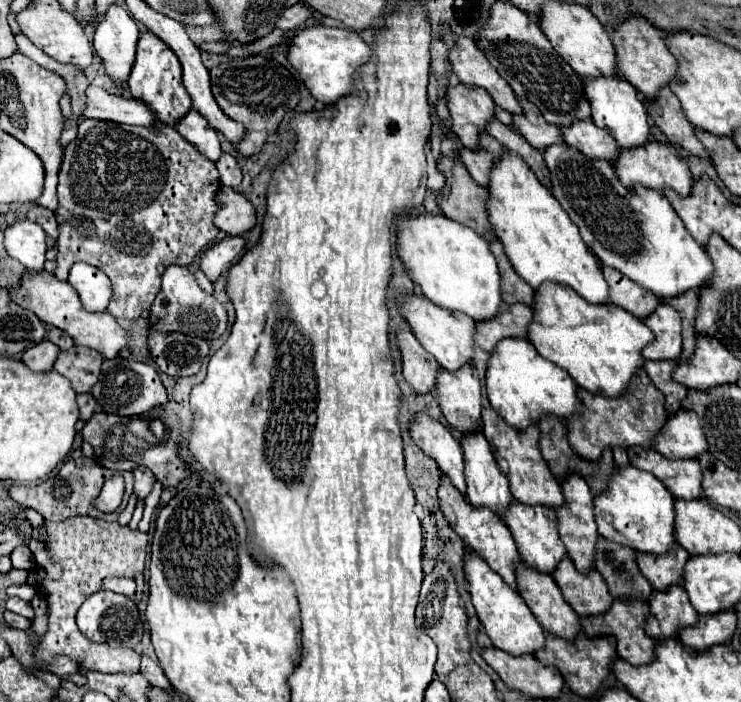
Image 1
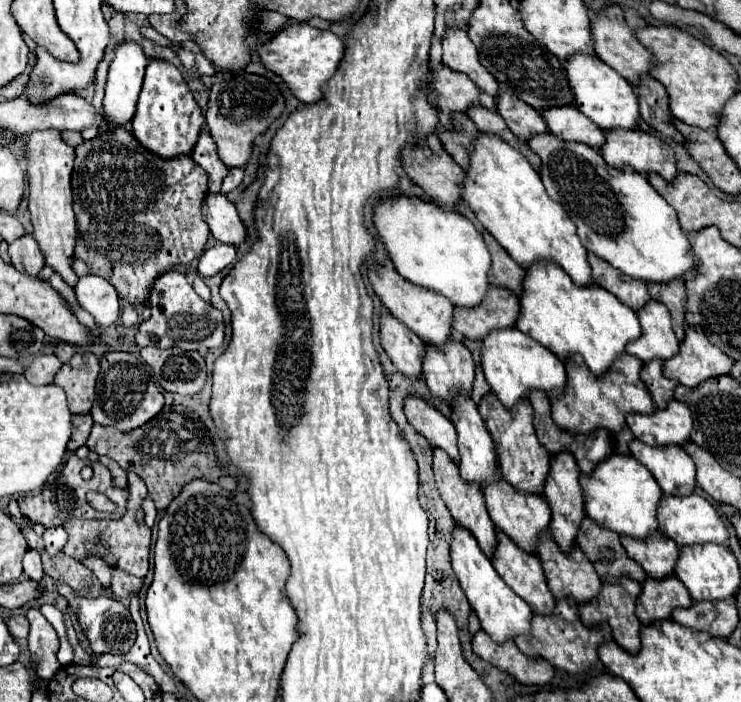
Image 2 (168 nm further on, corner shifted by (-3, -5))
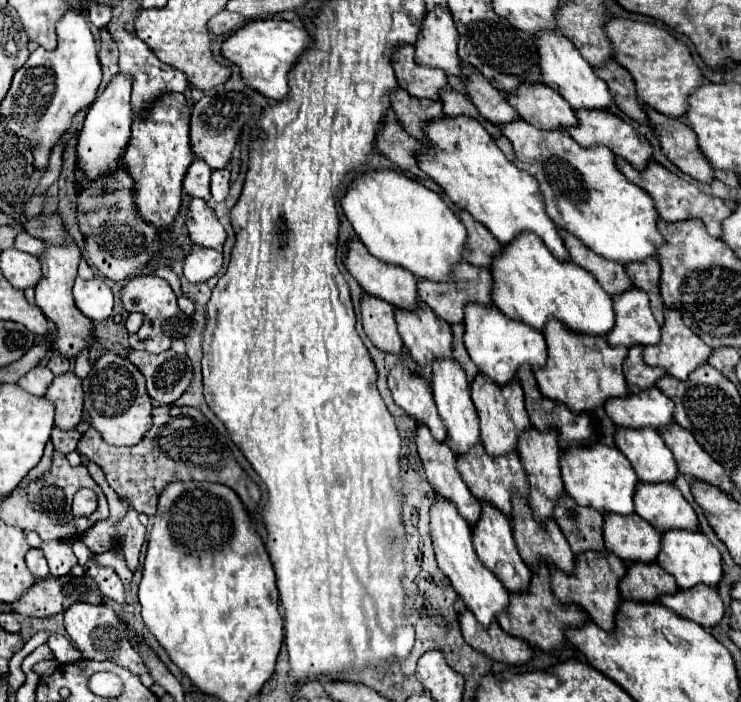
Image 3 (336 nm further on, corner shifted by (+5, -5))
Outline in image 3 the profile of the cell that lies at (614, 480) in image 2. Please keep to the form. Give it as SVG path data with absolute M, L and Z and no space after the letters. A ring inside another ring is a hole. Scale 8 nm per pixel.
M603 443L593 445L571 445L561 451L561 477L563 489L579 503L597 509L599 513L633 513L633 495L637 485L637 475L627 461L627 457L617 449Z

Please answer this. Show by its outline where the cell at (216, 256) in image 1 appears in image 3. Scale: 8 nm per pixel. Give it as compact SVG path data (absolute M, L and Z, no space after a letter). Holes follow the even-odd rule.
M195 247L187 257L183 265L183 273L191 283L201 283L217 275L217 271L223 265L223 253L215 249L203 249Z

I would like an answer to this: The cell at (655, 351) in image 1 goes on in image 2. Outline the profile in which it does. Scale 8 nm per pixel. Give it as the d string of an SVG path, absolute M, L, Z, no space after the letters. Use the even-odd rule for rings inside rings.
M649 301L637 311L639 323L643 327L643 337L627 347L629 355L635 355L643 363L651 359L671 359L679 353L679 341L671 327L671 315L659 301Z

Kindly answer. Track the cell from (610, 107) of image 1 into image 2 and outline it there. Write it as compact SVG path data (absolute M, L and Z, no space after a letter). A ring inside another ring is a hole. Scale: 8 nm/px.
M571 57L565 63L571 89L575 93L575 103L581 113L585 113L601 129L637 129L639 123L639 97L627 79L605 65L599 57Z

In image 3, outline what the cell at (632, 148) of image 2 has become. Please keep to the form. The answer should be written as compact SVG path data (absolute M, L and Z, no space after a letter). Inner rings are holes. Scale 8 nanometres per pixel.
M577 109L575 111L577 117L577 125L575 127L567 127L565 131L583 147L591 147L591 145L605 145L609 147L615 155L623 157L627 163L631 163L637 171L645 169L647 159L651 159L651 145L645 137L641 137L629 123L625 123L623 119L619 119L617 115L613 115L611 111L599 111L599 109Z

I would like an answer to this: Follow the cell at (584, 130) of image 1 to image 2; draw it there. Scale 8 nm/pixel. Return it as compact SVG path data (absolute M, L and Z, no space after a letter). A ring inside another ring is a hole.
M551 109L551 113L543 113L549 131L563 141L585 143L593 149L601 149L605 145L605 133L599 129L589 117L585 117L579 109Z

